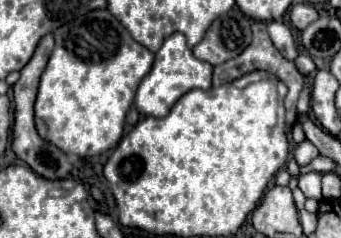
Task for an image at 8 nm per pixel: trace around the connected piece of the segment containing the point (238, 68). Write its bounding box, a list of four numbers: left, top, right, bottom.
[212,21,304,129]

